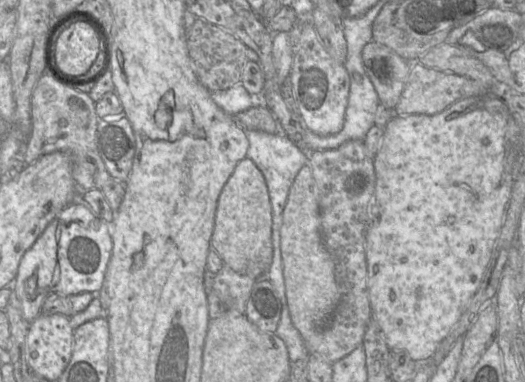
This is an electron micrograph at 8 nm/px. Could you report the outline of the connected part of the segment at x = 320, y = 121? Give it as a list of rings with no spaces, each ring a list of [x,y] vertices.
[[[312,22],[302,23],[301,39],[294,50],[289,78],[306,128],[319,136],[340,132],[344,126],[350,77],[345,65],[335,61],[327,52]]]

